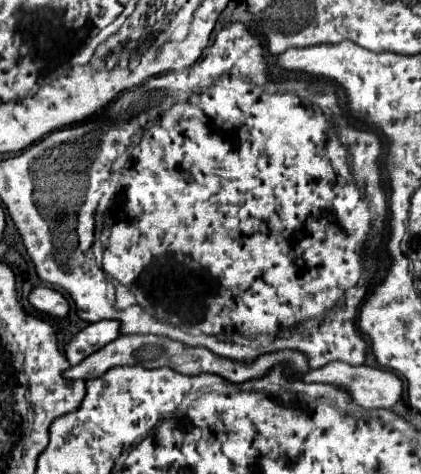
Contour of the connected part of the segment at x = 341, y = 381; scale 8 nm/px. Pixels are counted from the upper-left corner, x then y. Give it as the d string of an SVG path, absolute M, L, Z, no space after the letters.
M328 363L320 369L310 369L308 373L302 375L304 383L328 383L328 385L336 385L340 389L344 389L346 393L350 393L352 403L360 405L362 409L376 409L376 407L384 407L390 409L394 407L400 397L402 397L402 381L392 373L392 371L384 371L378 367L368 367L368 365L348 365L348 363Z

